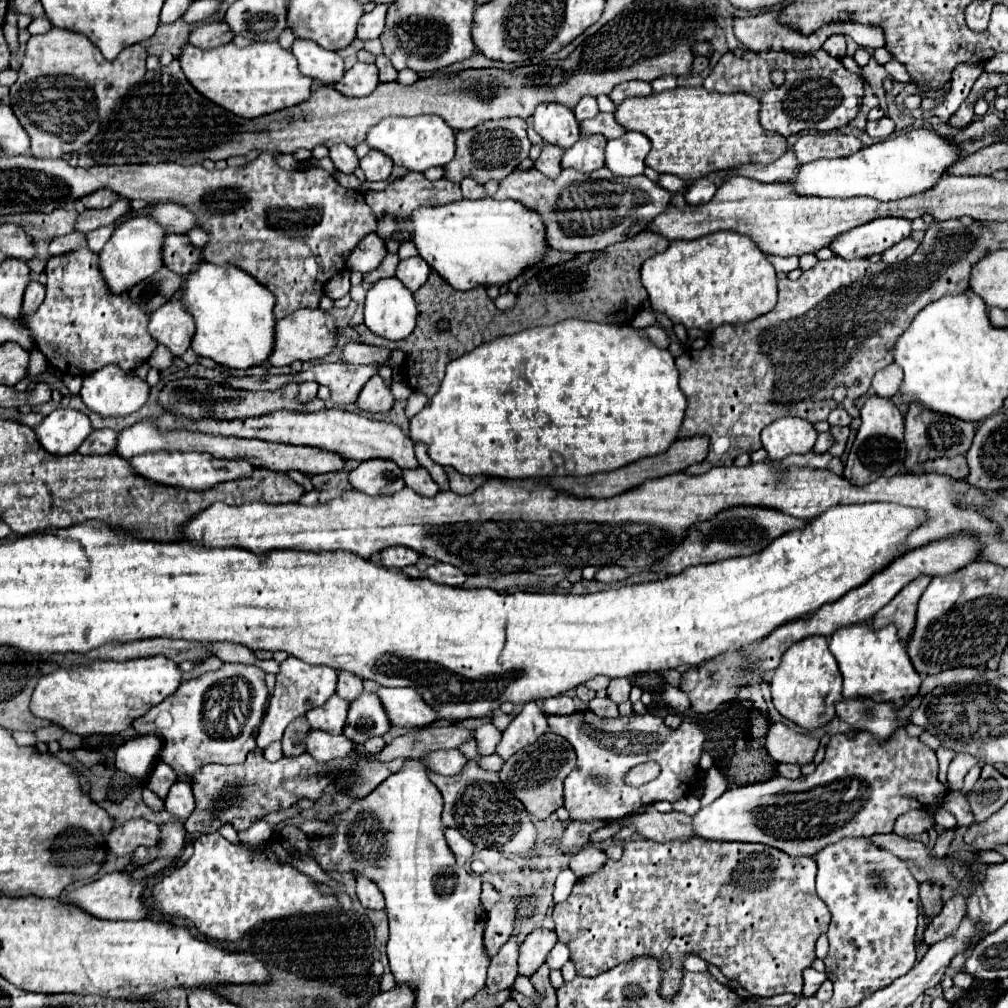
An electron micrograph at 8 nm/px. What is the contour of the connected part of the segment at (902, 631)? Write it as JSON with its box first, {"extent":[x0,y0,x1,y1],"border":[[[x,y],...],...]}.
{"extent":[870,576,932,642],"border":[[[924,576],[924,578],[912,580],[908,586],[904,586],[904,590],[892,602],[888,602],[888,606],[884,606],[882,610],[878,610],[874,614],[870,628],[884,628],[886,624],[894,624],[900,640],[908,642],[912,636],[912,630],[914,630],[914,622],[916,622],[918,600],[920,600],[922,592],[926,590],[926,586],[930,584],[930,580],[932,578]]]}

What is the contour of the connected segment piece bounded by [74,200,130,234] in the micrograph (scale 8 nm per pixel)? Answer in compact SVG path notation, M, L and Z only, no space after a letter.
M114 202L110 208L104 208L104 210L84 210L82 214L78 214L78 220L74 224L74 228L78 232L92 232L96 228L102 228L102 226L108 226L112 222L116 222L122 214L126 214L130 210L130 202Z

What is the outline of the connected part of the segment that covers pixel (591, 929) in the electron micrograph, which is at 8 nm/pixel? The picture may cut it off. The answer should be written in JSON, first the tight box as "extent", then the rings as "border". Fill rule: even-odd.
{"extent":[554,838,830,998],"border":[[[692,838],[688,842],[652,842],[652,840],[632,840],[624,842],[624,856],[620,860],[608,860],[606,866],[590,874],[582,880],[578,880],[572,888],[572,894],[568,900],[554,906],[554,922],[556,922],[556,936],[560,942],[564,942],[570,948],[570,960],[576,966],[578,976],[596,976],[612,966],[618,966],[622,962],[628,962],[636,956],[652,956],[664,966],[664,970],[684,970],[684,956],[696,954],[704,958],[706,962],[720,968],[720,972],[728,978],[738,982],[750,996],[756,998],[768,998],[776,994],[790,992],[794,996],[802,994],[802,972],[810,968],[812,960],[816,958],[814,946],[820,934],[828,930],[830,924],[830,912],[826,904],[818,898],[814,888],[816,878],[816,862],[810,856],[788,856],[776,848],[768,848],[764,844],[744,844],[744,842],[720,842],[720,840],[704,840],[704,838]]]}

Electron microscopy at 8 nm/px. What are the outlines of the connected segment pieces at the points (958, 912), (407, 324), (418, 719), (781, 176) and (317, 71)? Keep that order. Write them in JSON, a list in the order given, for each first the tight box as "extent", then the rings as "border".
[{"extent":[924,896,966,946],"border":[[[956,896],[956,900],[950,900],[948,904],[944,904],[942,912],[926,928],[924,942],[928,946],[934,946],[936,942],[948,938],[948,934],[956,934],[956,926],[960,926],[964,912],[966,912],[966,898]]]},{"extent":[364,278,416,340],"border":[[[398,278],[376,282],[364,302],[364,324],[386,340],[404,340],[416,326],[416,304],[412,292]]]},{"extent":[376,688,436,728],"border":[[[378,688],[376,692],[394,726],[422,728],[434,724],[436,712],[412,688]]]},{"extent":[730,150,802,182],"border":[[[788,150],[780,160],[770,164],[744,164],[730,174],[740,174],[746,178],[754,178],[758,182],[786,182],[796,174],[796,166],[802,166],[802,162],[796,160],[792,150]]]},{"extent":[292,40,344,84],"border":[[[294,40],[292,54],[298,60],[298,70],[320,84],[334,84],[344,76],[342,56],[338,52],[320,48],[316,42]]]}]

